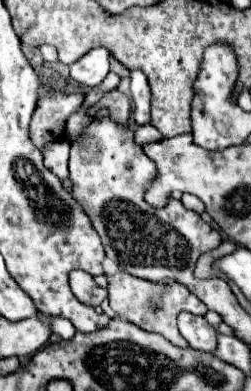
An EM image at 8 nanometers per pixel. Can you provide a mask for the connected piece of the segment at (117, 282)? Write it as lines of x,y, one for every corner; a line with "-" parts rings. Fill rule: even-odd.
122,270
118,274
107,277
107,289
110,292
110,308
130,320
132,324
140,326
146,332
156,332
162,334
164,338
168,338
174,346
178,348
186,348
188,342
182,338
182,334
178,332
178,324
176,318
180,312
190,312
190,314
206,314
208,308
180,282
176,280
160,280
160,282
150,282
138,276
132,276

